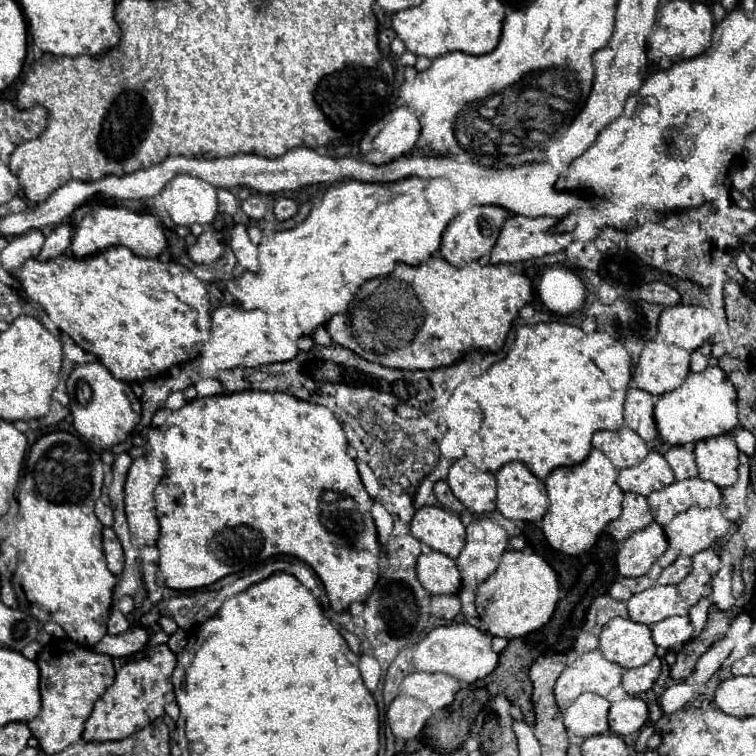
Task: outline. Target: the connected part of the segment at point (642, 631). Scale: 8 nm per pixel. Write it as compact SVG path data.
M613 617L599 635L599 651L621 667L641 667L657 655L651 627L631 617Z

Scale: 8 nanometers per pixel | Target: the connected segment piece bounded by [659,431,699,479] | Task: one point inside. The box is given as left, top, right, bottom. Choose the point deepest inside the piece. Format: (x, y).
(682, 459)

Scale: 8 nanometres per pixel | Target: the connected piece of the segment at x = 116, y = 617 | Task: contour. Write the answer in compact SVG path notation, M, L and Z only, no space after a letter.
M113 611L107 619L107 633L109 635L119 635L119 633L125 633L127 629L129 629L129 623L127 623L125 615L119 613L119 611Z

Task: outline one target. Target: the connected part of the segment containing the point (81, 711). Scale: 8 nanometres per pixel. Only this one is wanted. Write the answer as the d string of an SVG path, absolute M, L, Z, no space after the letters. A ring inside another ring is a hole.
M53 639L51 643L47 643L39 651L37 663L41 667L43 711L35 721L29 721L27 727L37 739L39 749L45 755L55 755L81 739L83 725L93 713L95 701L113 683L113 665L111 657L91 653L91 649L75 645L69 639Z

